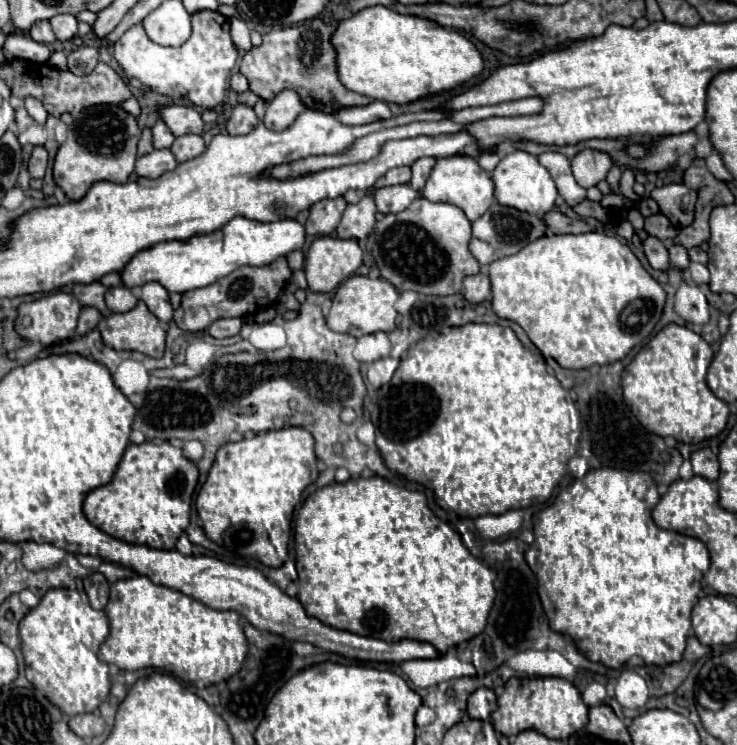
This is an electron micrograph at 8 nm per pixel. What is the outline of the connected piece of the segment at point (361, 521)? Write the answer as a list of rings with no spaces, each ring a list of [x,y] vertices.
[[[372,476],[372,478],[352,478],[344,484],[330,484],[314,494],[308,496],[308,500],[299,508],[293,528],[294,550],[296,553],[296,570],[298,573],[298,600],[302,602],[304,610],[308,616],[318,618],[320,622],[328,622],[328,626],[338,628],[338,630],[348,630],[358,636],[368,636],[368,638],[380,638],[388,642],[398,642],[402,638],[410,640],[420,640],[420,642],[430,642],[438,652],[446,652],[452,644],[466,642],[474,636],[478,636],[488,620],[490,608],[494,604],[494,578],[496,574],[486,568],[476,556],[470,554],[470,550],[464,546],[460,534],[452,530],[446,522],[442,522],[430,510],[426,496],[422,492],[410,492],[406,488],[398,488],[396,484],[390,484],[386,478]]]

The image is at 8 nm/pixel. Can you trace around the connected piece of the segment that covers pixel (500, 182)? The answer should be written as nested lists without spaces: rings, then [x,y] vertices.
[[[514,150],[500,160],[496,170],[492,172],[492,182],[494,182],[494,198],[502,206],[510,206],[530,214],[546,214],[548,210],[552,210],[554,200],[558,196],[554,180],[548,174],[548,170],[540,166],[536,156],[522,150]]]

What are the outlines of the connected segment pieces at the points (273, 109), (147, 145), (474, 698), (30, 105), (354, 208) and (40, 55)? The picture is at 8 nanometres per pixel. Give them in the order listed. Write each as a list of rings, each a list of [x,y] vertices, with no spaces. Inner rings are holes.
[[[292,90],[280,92],[272,102],[268,102],[268,110],[264,116],[264,126],[270,130],[284,130],[288,128],[296,116],[304,110],[302,100]]]
[[[144,128],[142,130],[142,138],[140,138],[140,142],[138,142],[138,156],[146,156],[146,154],[150,154],[154,148],[152,148],[152,132],[150,132],[150,128]]]
[[[478,688],[468,698],[468,716],[478,720],[490,720],[490,712],[496,708],[496,694],[490,688]]]
[[[32,96],[24,98],[24,108],[28,110],[28,114],[30,114],[38,124],[44,124],[44,122],[46,122],[48,112],[46,112],[44,104],[42,104],[38,98],[32,98]]]
[[[364,196],[358,204],[348,204],[336,228],[336,236],[342,240],[346,238],[366,240],[374,228],[376,222],[374,216],[376,216],[376,204],[372,196]]]
[[[12,32],[12,34],[8,34],[8,38],[2,46],[2,54],[8,62],[12,62],[12,60],[30,60],[30,62],[44,64],[50,58],[50,48],[46,44],[34,42],[32,38],[28,38],[20,32]]]

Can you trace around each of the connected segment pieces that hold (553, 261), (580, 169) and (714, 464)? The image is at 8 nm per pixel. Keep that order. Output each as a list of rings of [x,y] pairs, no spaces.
[[[604,232],[544,236],[518,254],[492,262],[490,282],[494,294],[492,310],[504,320],[520,324],[542,354],[552,356],[562,368],[572,370],[622,360],[636,344],[642,344],[650,336],[666,302],[664,288],[642,268],[632,250]]]
[[[582,150],[572,158],[572,174],[582,188],[592,188],[606,178],[612,162],[596,150]]]
[[[700,448],[696,450],[692,456],[690,456],[690,462],[694,466],[694,474],[714,482],[718,480],[718,474],[720,474],[720,464],[718,464],[718,458],[716,454],[710,450],[710,448]]]

